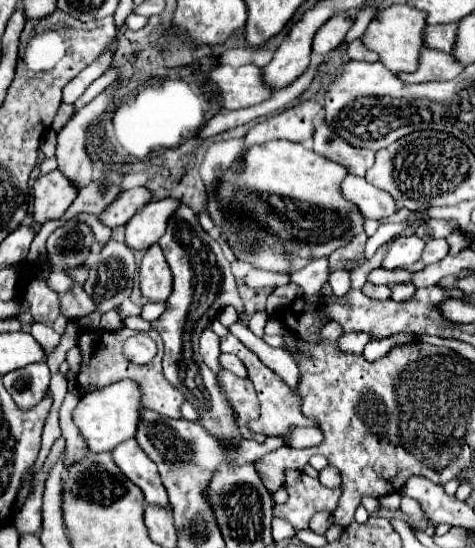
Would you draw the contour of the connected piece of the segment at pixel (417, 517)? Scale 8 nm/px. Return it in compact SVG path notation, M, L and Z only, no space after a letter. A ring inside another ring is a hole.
M400 493L401 504L400 509L410 518L413 523L419 522L423 517L423 511L420 505L412 498L404 496Z

